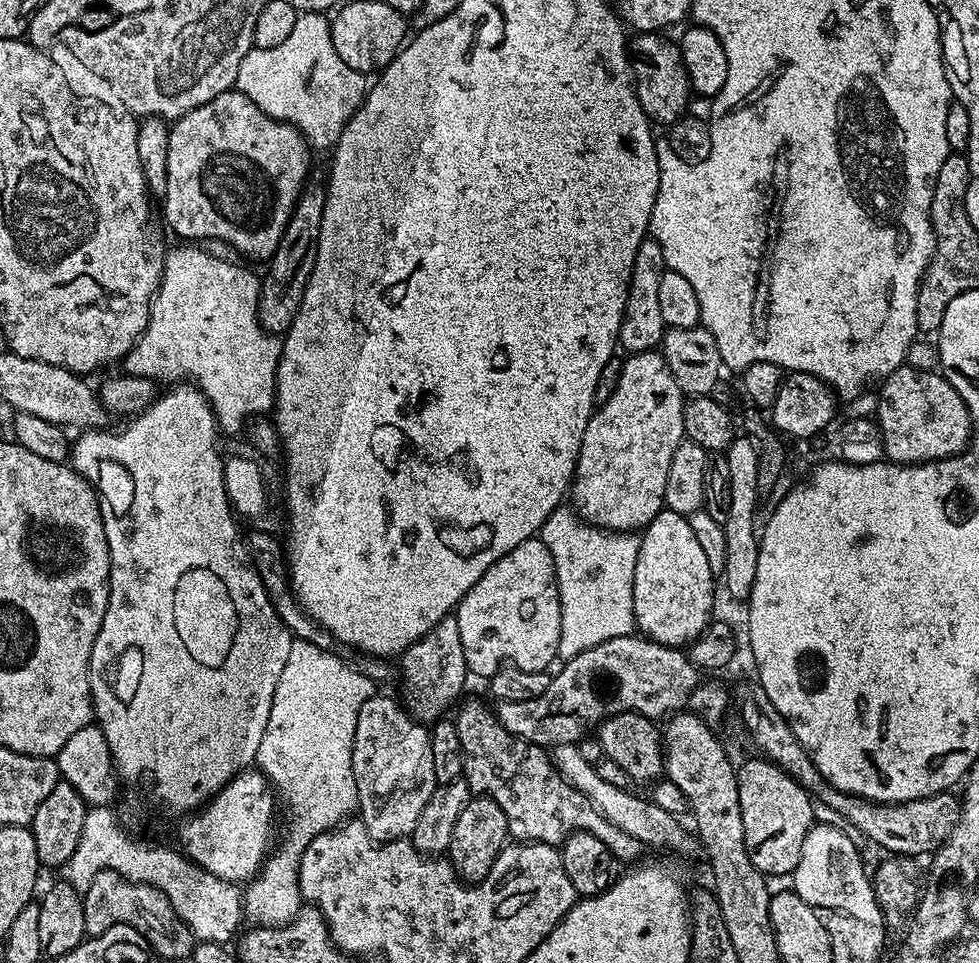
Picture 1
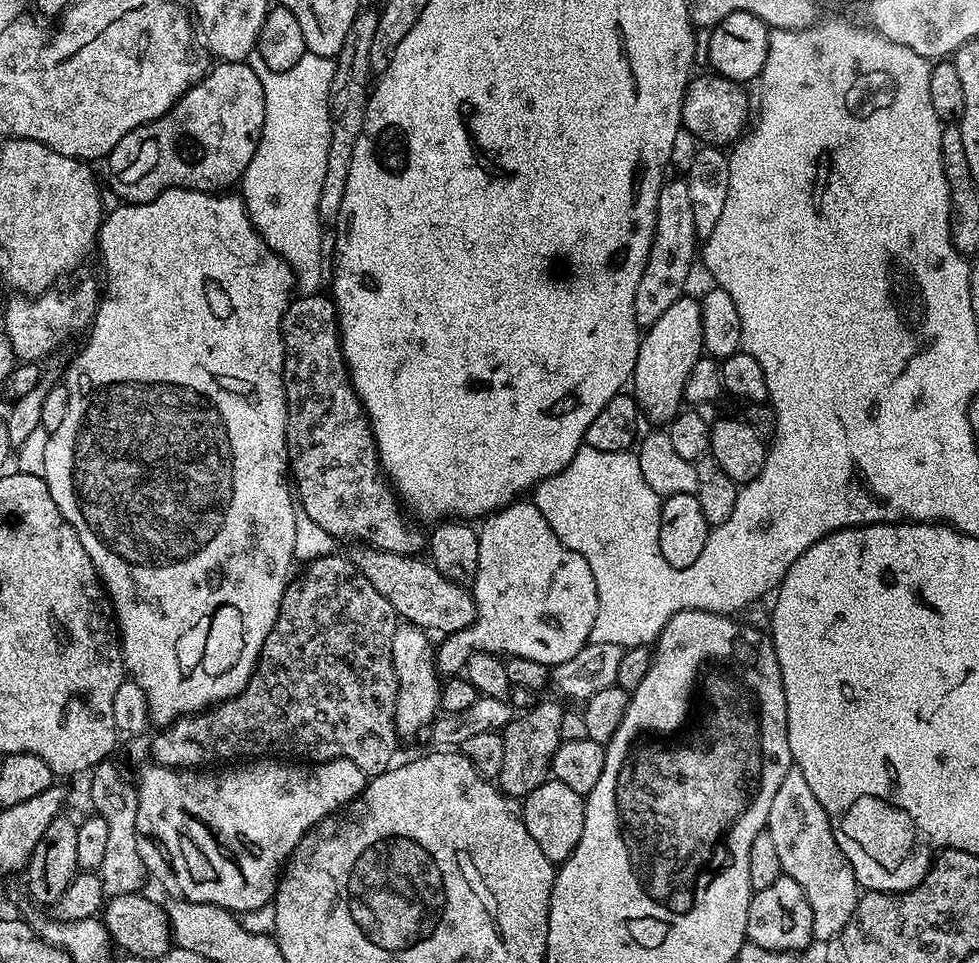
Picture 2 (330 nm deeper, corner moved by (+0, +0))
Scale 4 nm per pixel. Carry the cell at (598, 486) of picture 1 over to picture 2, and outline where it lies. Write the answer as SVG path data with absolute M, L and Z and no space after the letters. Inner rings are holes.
M685 294L680 297L670 310L662 313L662 318L654 322L641 335L638 346L638 362L634 362L634 370L630 381L637 405L653 420L653 425L664 426L675 418L685 403L684 387L686 378L690 378L690 370L694 370L694 362L705 355L702 338L702 310L700 300Z

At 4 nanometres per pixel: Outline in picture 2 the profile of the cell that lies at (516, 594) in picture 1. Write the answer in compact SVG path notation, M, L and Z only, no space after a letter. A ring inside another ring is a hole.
M513 502L491 513L479 525L478 574L470 591L475 597L476 617L468 628L449 635L445 644L435 649L436 670L441 677L455 676L475 652L494 652L501 657L530 658L549 666L561 664L590 642L594 618L598 618L598 594L594 574L582 554L572 552L561 542L558 534L542 518L542 510L534 502Z

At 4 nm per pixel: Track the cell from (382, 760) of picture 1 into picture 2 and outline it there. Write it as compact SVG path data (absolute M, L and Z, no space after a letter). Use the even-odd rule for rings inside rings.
M404 622L394 634L392 657L394 658L394 674L398 682L396 691L396 735L416 736L427 729L435 721L440 707L440 685L442 677L436 670L434 644L428 641L429 633L422 628L413 627Z

